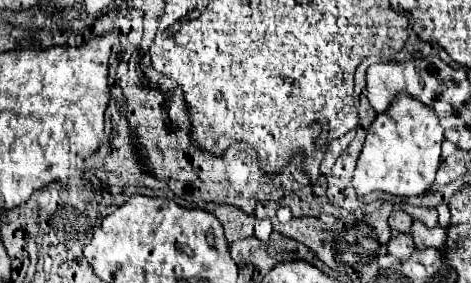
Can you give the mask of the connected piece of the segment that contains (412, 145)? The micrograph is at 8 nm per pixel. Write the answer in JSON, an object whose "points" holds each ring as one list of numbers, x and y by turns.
{"points":[[403,92,383,114,377,114,373,120,353,172,353,188,357,194,381,190,401,198,427,192,441,162,441,142,443,128,437,114,429,106]]}

